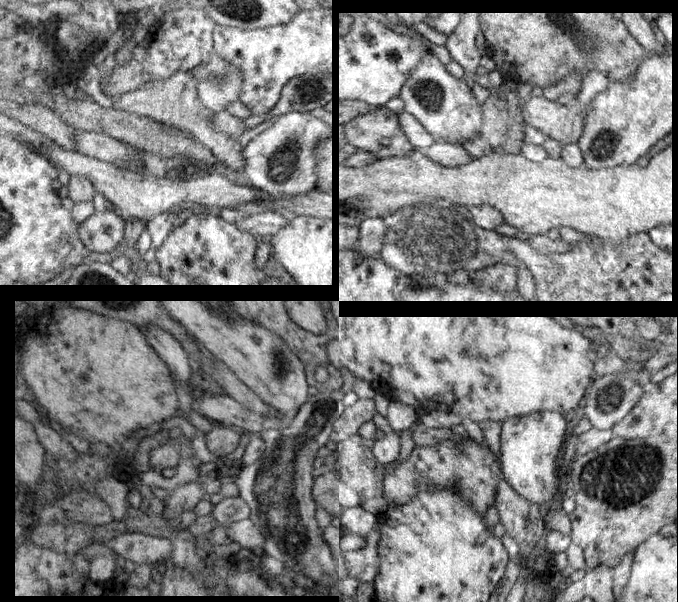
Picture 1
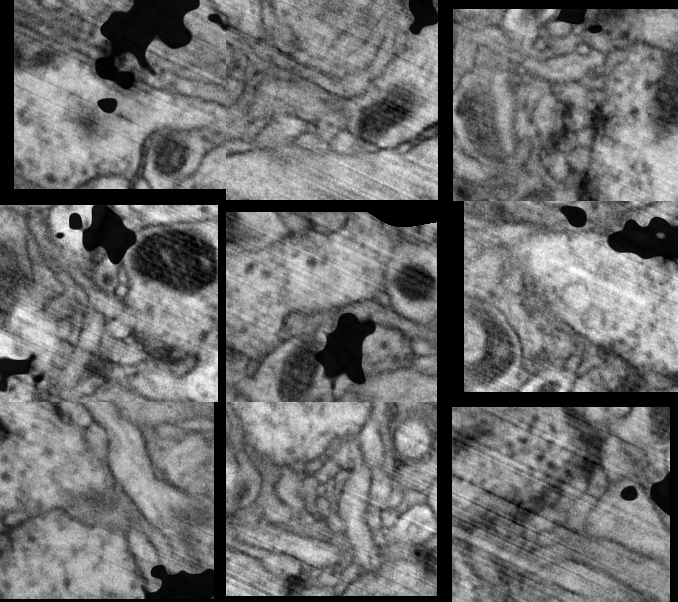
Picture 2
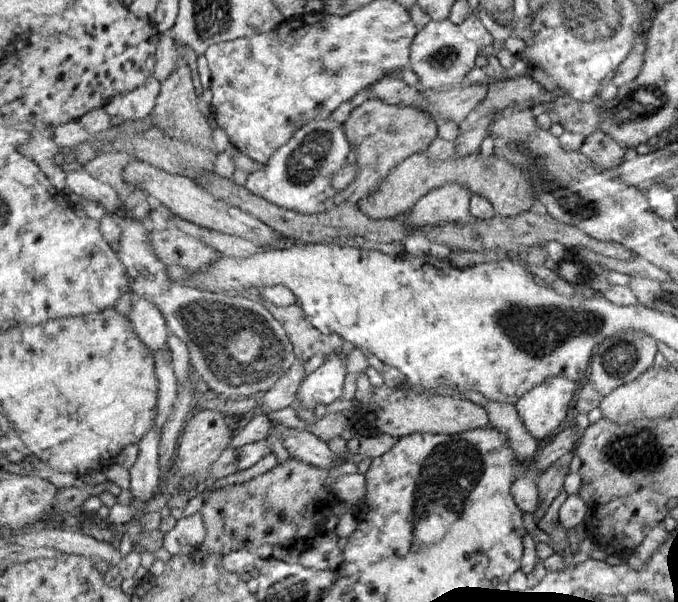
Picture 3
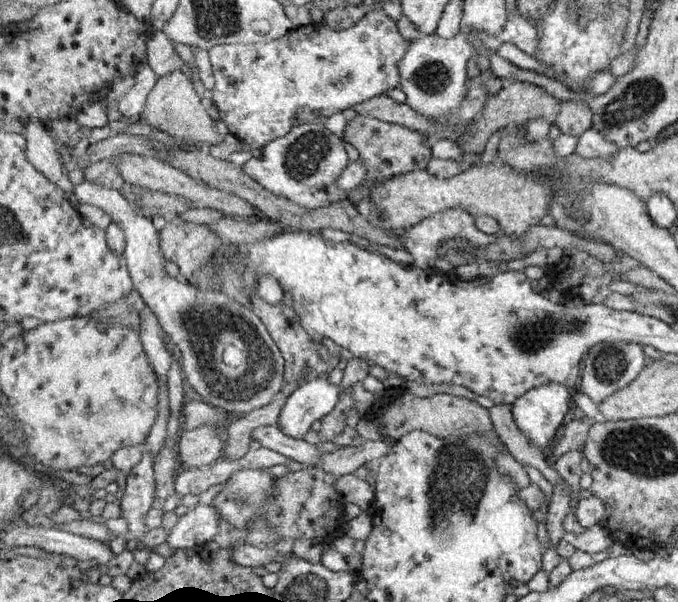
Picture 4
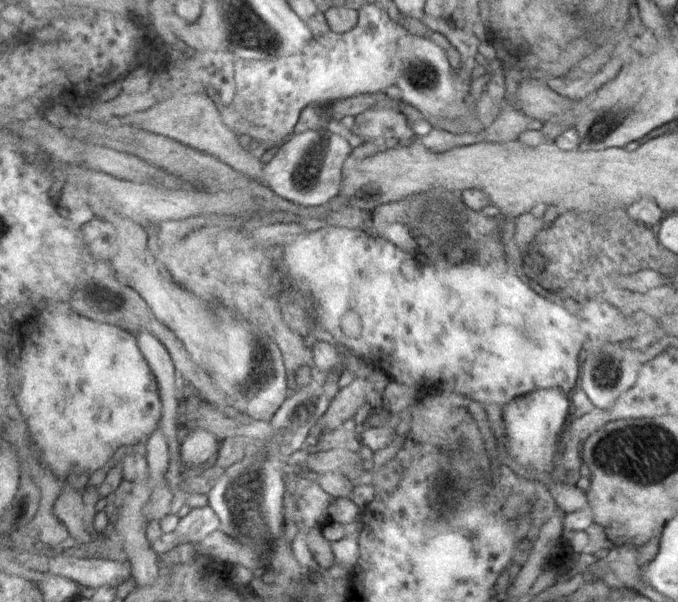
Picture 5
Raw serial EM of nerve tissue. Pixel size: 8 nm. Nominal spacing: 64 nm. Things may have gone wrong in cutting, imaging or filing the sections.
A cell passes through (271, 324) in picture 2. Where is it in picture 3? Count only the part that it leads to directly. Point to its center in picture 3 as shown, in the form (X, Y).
(262, 87)

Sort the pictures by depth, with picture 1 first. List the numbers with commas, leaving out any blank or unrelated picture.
1, 5, 2, 4, 3

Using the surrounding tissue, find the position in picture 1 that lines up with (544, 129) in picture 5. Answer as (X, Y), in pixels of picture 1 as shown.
(547, 142)

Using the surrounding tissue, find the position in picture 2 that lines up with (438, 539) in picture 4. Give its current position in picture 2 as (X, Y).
(658, 149)

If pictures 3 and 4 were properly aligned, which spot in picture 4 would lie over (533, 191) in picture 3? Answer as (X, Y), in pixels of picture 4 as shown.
(534, 202)

